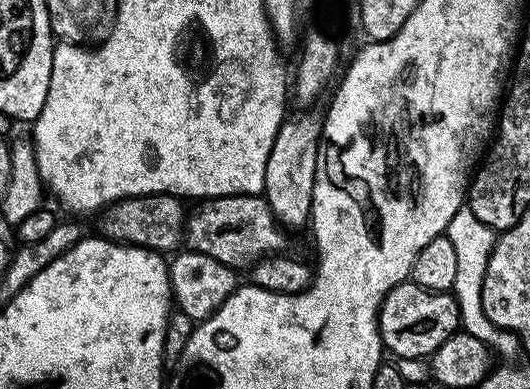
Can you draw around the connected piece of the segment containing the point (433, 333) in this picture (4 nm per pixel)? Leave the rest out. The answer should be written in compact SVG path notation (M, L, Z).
M409 280L394 286L392 292L384 296L378 309L378 331L382 345L394 353L395 359L420 358L433 355L435 350L460 330L458 301L453 293L441 294L435 290L425 290Z

